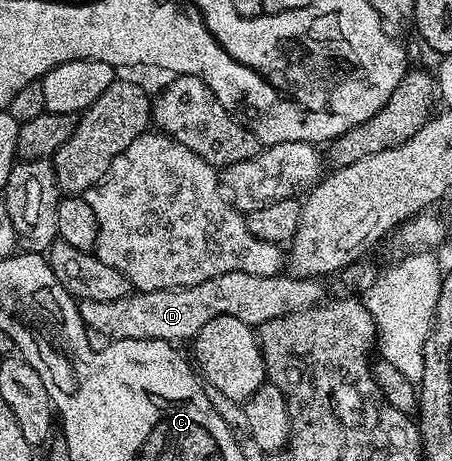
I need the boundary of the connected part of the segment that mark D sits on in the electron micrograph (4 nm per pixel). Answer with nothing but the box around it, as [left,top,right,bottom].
[77,273,325,342]

